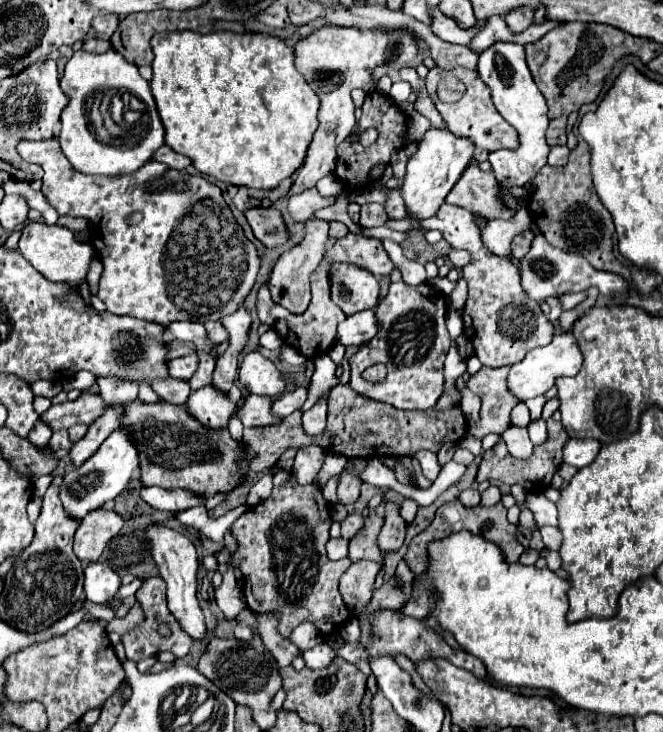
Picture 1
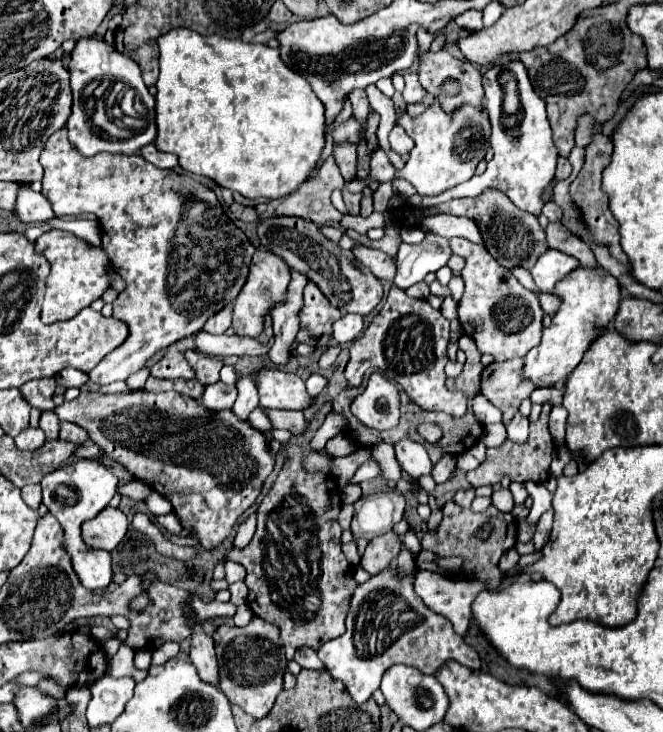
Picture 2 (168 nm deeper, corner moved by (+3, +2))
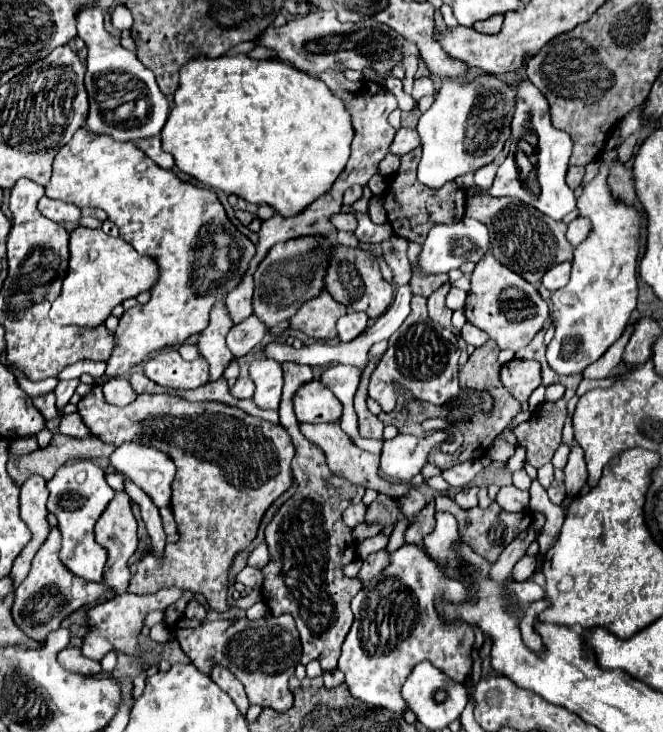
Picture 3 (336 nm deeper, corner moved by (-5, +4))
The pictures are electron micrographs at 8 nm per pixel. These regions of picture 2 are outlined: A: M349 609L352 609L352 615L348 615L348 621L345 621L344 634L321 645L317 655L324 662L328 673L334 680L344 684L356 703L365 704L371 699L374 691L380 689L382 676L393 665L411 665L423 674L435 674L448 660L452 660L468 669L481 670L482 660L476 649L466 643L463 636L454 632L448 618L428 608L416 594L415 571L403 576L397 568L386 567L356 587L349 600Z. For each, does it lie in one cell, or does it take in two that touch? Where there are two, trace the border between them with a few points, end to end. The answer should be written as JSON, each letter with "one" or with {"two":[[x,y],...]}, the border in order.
{"A":"one"}

